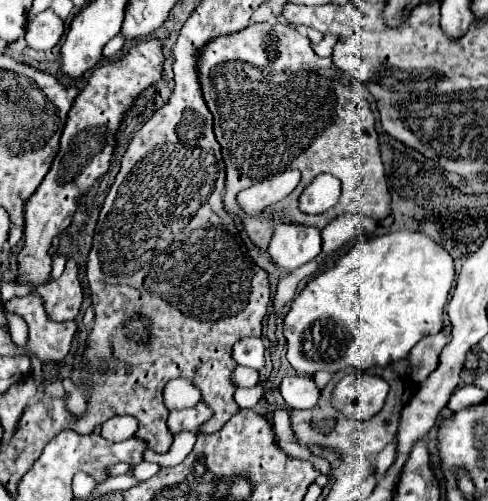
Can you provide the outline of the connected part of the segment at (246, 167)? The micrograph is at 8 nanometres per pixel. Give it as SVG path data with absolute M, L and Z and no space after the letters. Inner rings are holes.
M287 22L249 24L247 28L235 34L213 38L197 52L197 74L199 74L203 100L215 120L215 136L223 148L223 160L227 166L225 208L243 220L247 236L255 244L261 244L263 248L267 248L267 242L271 236L270 217L275 209L267 208L259 216L248 216L241 210L237 202L237 194L265 178L271 178L283 172L285 168L297 168L301 173L297 188L287 196L287 201L282 201L285 220L297 220L299 224L307 224L323 230L333 218L341 214L361 214L377 222L391 214L391 192L389 192L385 168L381 162L379 134L375 130L374 113L359 92L351 94L349 78L333 66L331 58L317 58L311 50L309 38L301 36L291 24ZM325 172L341 180L343 190L337 206L317 216L301 212L299 210L301 192L313 182L317 174L325 174Z

